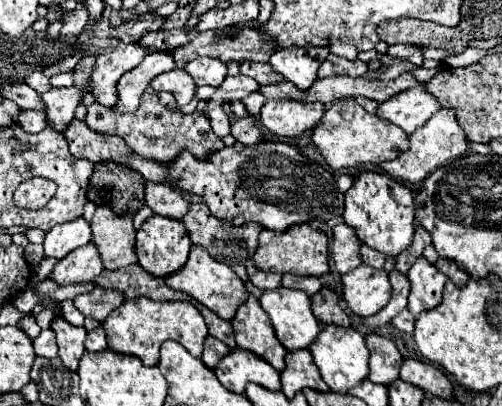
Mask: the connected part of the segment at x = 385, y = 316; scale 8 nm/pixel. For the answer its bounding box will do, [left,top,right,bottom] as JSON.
[365,271,409,327]

